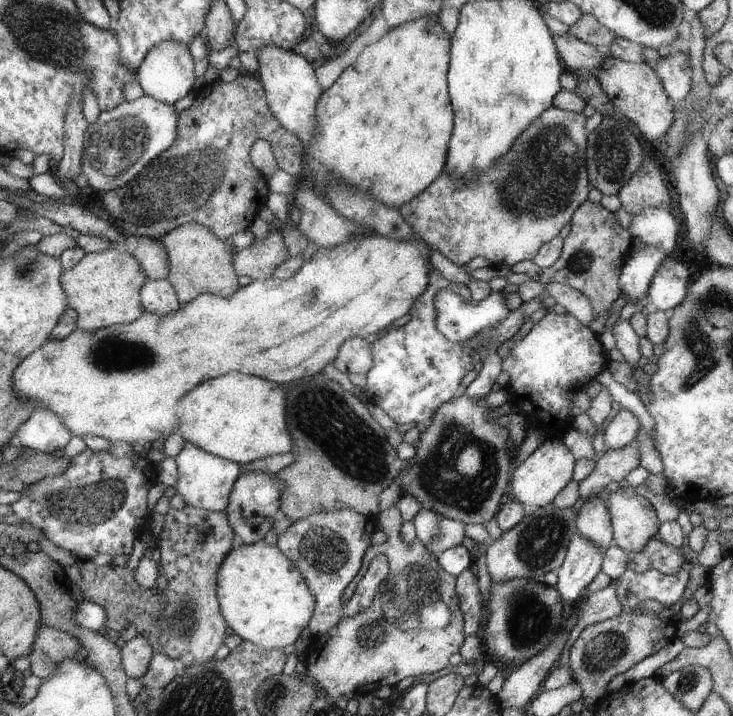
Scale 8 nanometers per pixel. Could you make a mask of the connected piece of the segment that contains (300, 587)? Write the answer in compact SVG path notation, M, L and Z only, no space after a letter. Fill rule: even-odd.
M257 542L251 546L237 544L237 548L223 558L217 572L217 598L229 632L239 636L243 642L253 642L267 650L283 650L287 644L297 644L301 638L301 630L309 626L311 614L315 610L315 598L309 592L309 586L305 584L301 572L277 546L267 546L265 542Z

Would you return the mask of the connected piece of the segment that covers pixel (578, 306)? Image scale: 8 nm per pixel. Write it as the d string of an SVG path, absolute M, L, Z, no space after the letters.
M547 284L545 292L555 300L555 304L563 306L569 316L577 318L581 324L591 324L595 320L595 310L591 308L591 302L585 294L581 294L575 288L561 286L561 284Z

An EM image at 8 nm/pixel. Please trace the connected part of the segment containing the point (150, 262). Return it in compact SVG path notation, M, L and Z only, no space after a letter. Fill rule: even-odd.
M127 236L121 250L135 256L135 260L141 264L147 280L165 280L169 276L167 252L163 250L163 244L159 244L157 240Z

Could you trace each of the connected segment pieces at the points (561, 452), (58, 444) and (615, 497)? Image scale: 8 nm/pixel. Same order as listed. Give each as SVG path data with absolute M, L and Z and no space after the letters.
M547 438L543 444L539 444L539 448L535 448L521 464L513 464L511 468L511 496L521 502L523 506L549 506L553 502L553 498L557 496L557 492L561 488L565 488L565 484L571 480L573 474L573 466L575 466L575 458L571 456L569 448L557 440L557 438Z
M35 408L35 412L19 426L19 432L11 440L11 446L51 454L53 450L65 448L71 438L73 434L55 412L47 408Z
M619 488L607 496L605 504L611 514L613 546L625 552L641 552L651 538L657 538L659 518L639 488Z

